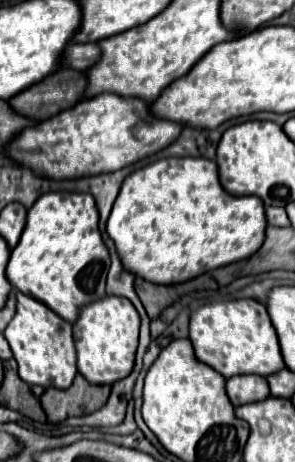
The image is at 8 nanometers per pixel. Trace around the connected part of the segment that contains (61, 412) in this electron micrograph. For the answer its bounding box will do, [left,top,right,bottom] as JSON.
[40,374,110,424]

